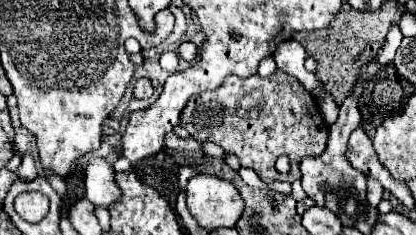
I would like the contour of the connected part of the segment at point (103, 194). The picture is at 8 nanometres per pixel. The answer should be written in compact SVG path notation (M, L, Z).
M101 157L89 161L85 169L85 189L87 189L87 199L95 207L109 209L109 205L121 199L121 189L115 185L115 171Z

